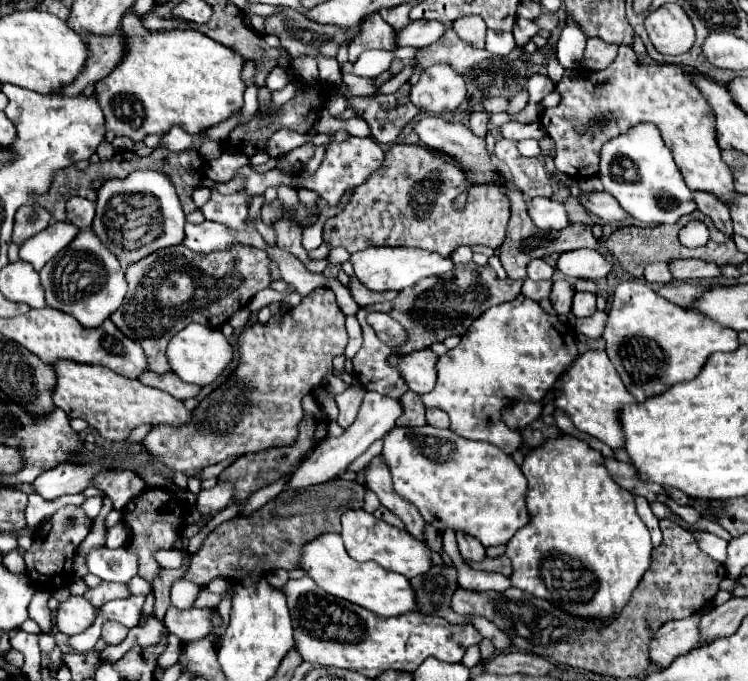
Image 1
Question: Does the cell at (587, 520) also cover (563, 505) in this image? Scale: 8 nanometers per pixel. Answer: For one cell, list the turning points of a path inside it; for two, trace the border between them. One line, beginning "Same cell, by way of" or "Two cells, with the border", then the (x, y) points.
Same cell, by way of (583, 521)

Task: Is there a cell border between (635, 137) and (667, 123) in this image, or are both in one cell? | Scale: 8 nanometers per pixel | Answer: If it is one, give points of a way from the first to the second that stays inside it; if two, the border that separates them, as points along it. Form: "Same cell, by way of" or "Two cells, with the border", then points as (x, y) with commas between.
Two cells, with the border (608, 142), (620, 134), (625, 134), (630, 128), (637, 126), (639, 123), (652, 123), (658, 127), (665, 145), (671, 152)

